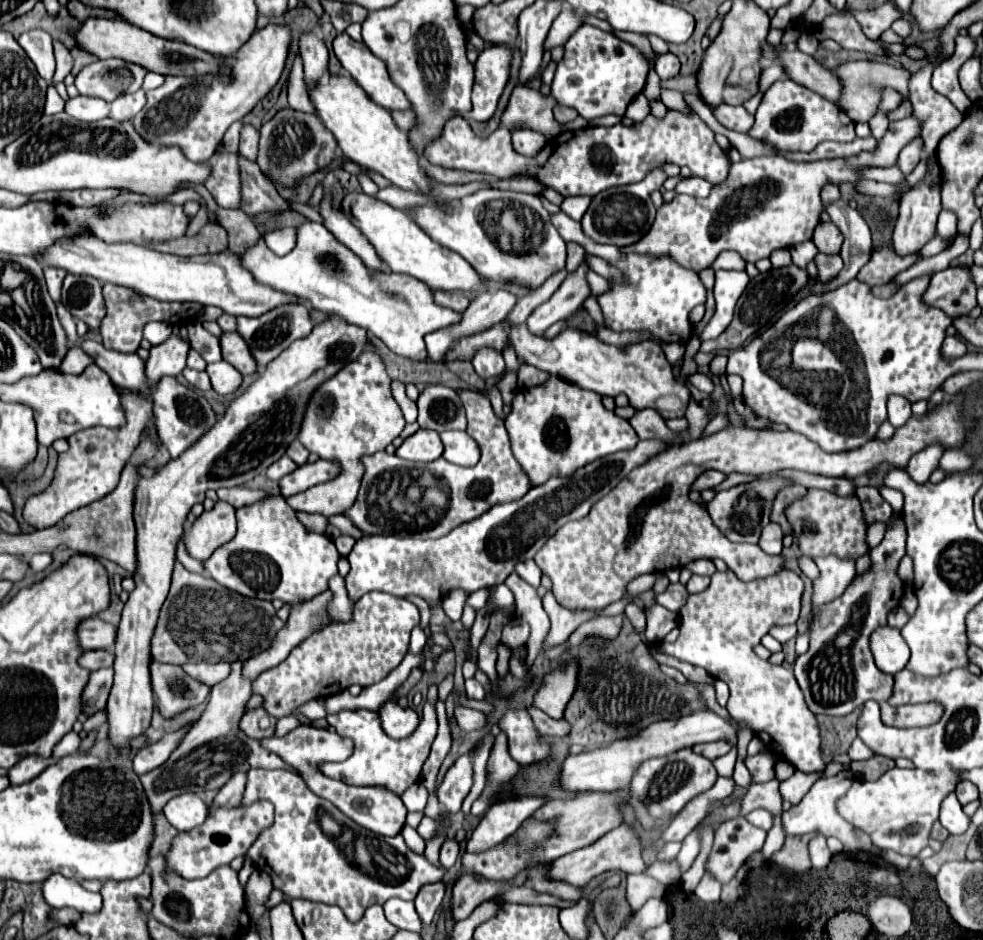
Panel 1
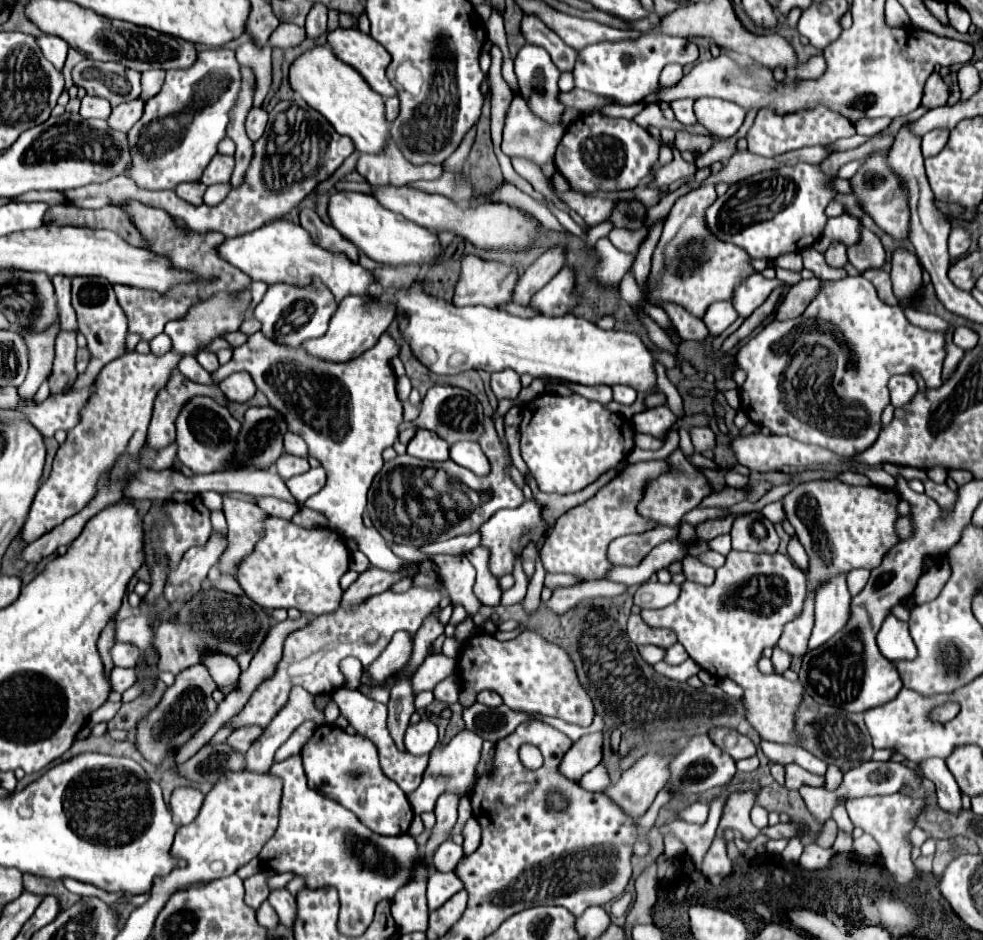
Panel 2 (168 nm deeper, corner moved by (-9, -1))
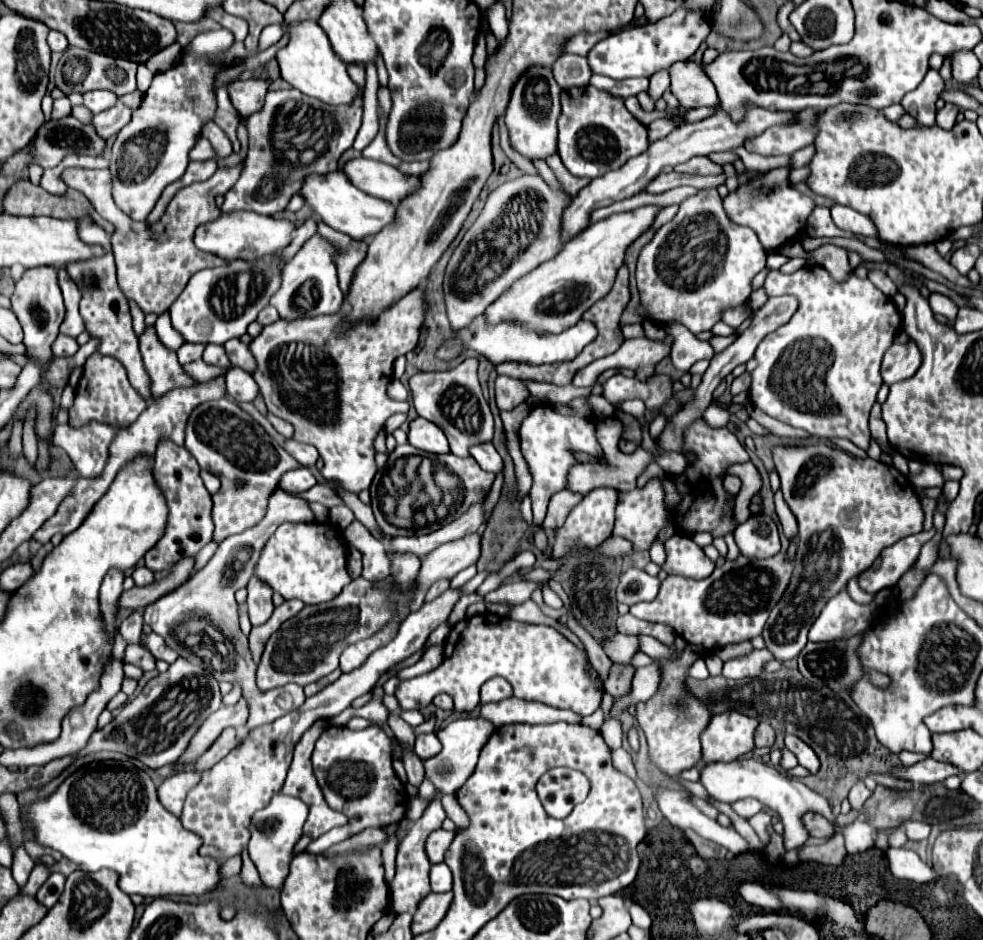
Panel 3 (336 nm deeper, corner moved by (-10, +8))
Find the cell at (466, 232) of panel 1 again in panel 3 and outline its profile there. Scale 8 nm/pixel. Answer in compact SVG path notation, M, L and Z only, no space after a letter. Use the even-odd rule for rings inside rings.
M366 158L350 160L344 166L344 172L354 182L354 186L358 186L362 192L392 204L402 202L404 198L408 198L420 188L420 178L402 174L394 166Z

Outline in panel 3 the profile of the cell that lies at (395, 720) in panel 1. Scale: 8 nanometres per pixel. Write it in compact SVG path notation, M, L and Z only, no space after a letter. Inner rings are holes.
M430 732L430 734L418 734L418 736L416 736L414 752L416 752L422 760L432 758L434 754L438 754L438 750L440 750L440 740L436 738L434 732Z

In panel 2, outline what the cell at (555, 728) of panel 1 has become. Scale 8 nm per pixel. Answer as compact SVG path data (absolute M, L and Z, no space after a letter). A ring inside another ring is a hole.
M525 631L511 641L497 641L489 633L475 633L459 647L455 675L461 681L459 703L463 707L475 703L479 691L491 689L499 693L503 703L513 711L559 717L581 727L589 727L595 715L587 691L577 683L577 673L569 653L561 645L551 643L533 631Z

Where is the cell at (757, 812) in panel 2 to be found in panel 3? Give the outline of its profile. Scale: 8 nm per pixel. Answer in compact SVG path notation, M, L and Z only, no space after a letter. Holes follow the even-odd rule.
M744 798L744 800L734 802L732 808L734 808L740 816L744 816L744 818L752 818L752 816L758 814L764 806L762 806L758 800L754 800L754 798Z

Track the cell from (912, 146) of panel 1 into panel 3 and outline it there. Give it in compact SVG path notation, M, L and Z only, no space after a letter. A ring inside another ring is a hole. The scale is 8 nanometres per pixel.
M946 104L942 110L938 110L936 114L936 124L940 128L952 128L956 124L956 116L958 116L958 106L956 104Z

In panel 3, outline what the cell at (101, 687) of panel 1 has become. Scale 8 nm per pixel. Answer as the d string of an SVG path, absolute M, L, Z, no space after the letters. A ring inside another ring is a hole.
M126 646L126 650L124 650L124 662L126 664L134 664L134 666L142 668L144 672L156 668L154 666L154 662L156 662L154 656L146 648L142 648L142 646Z

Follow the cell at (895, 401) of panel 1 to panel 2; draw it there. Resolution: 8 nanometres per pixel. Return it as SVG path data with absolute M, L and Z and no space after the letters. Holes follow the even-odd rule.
M893 375L893 379L889 379L887 387L891 393L893 407L903 407L917 393L917 381L911 375Z

